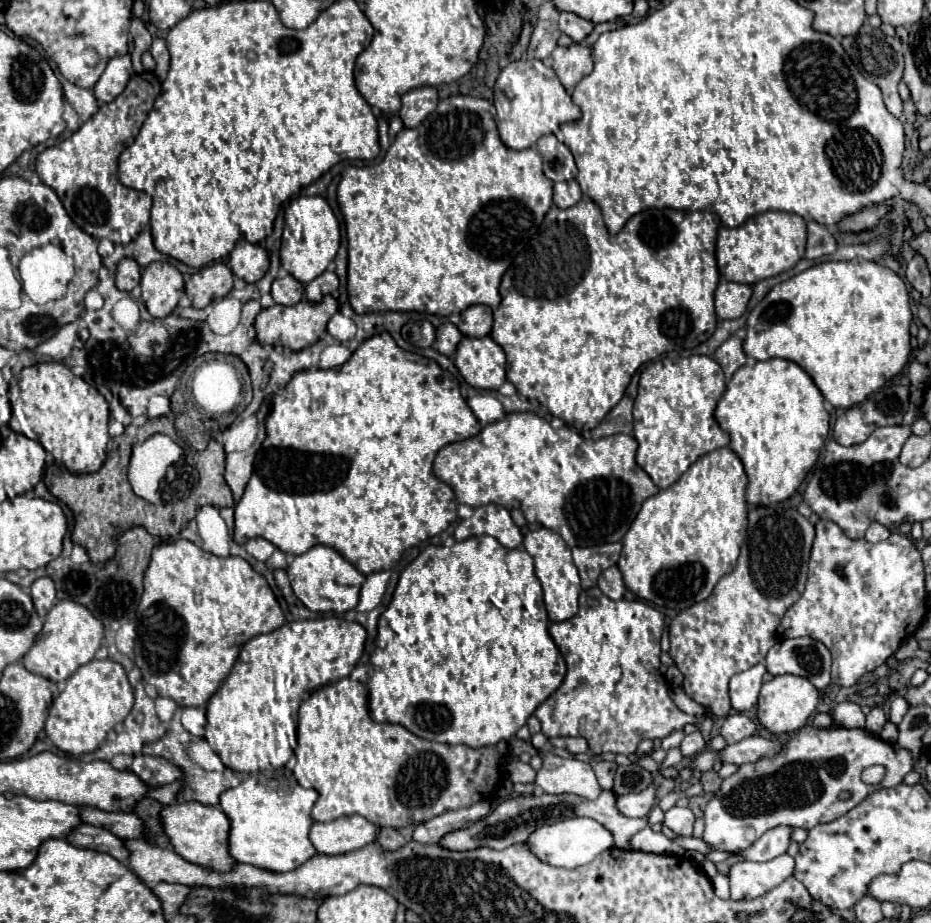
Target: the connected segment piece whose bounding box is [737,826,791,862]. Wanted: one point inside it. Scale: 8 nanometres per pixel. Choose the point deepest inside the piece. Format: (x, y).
(774, 843)

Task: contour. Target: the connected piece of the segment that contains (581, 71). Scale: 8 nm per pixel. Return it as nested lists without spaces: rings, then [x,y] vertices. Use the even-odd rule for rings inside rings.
[[[581,44],[571,46],[557,46],[551,54],[551,68],[559,76],[565,90],[571,94],[573,88],[581,78],[591,74],[593,60],[591,60],[591,48]]]

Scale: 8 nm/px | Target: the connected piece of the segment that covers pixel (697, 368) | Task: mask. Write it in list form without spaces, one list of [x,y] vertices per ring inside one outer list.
[[[682,353],[678,357],[657,358],[645,366],[641,372],[638,393],[633,408],[635,428],[633,436],[639,442],[637,464],[651,476],[651,480],[661,488],[669,488],[687,468],[703,454],[713,452],[729,444],[729,434],[723,432],[715,420],[715,406],[725,392],[725,376],[721,366],[712,357],[701,354]]]

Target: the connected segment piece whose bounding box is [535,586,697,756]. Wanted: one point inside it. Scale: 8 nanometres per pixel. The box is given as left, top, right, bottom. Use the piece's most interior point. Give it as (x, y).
(614, 696)

